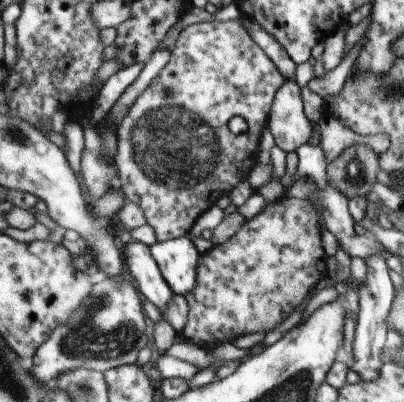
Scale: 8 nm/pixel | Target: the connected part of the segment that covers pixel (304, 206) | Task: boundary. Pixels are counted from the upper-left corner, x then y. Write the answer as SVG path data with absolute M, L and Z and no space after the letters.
M285 197L283 199L267 203L265 207L253 216L251 219L245 220L239 226L239 229L229 239L220 245L215 245L209 251L198 253L197 266L195 268L195 286L192 290L184 294L184 298L188 304L188 315L181 329L181 334L186 341L196 344L205 350L210 350L216 346L235 340L243 334L253 334L253 332L267 333L272 330L297 304L299 300L303 300L307 296L307 292L325 276L325 252L321 250L321 240L319 240L319 226L317 226L317 212L314 206L305 199L296 199L295 197Z

